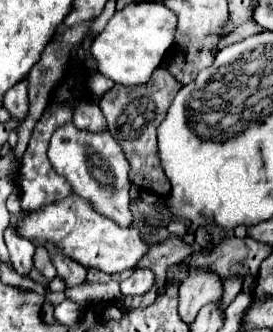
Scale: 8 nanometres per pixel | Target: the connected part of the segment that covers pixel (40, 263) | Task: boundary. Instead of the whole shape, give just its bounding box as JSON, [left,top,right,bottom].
[34,247,56,279]

